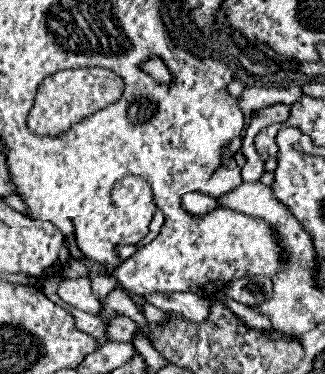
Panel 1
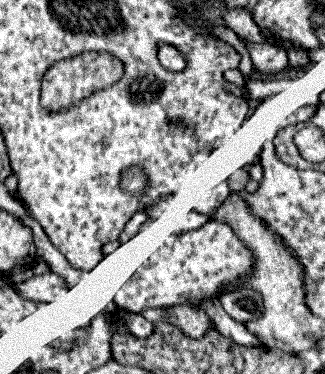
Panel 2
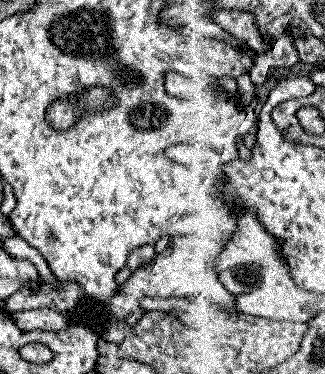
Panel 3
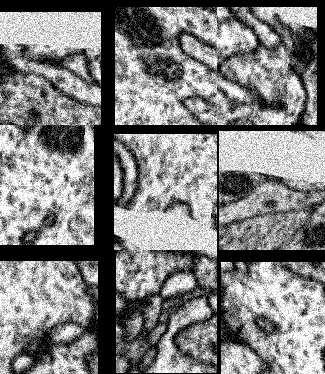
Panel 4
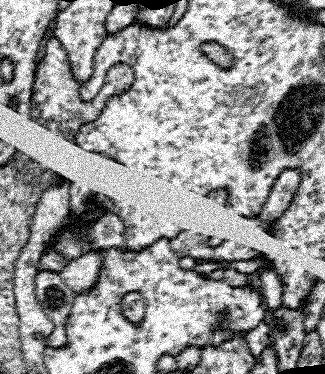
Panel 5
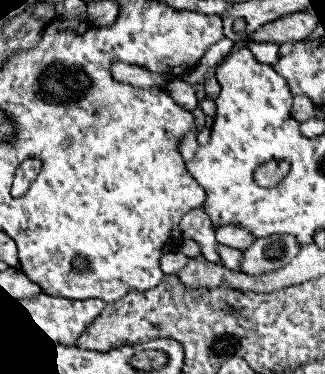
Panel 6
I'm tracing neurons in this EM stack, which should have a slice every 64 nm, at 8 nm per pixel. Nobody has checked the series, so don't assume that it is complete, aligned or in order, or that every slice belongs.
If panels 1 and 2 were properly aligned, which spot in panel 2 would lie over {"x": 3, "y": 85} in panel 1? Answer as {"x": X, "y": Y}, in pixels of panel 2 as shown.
{"x": 11, "y": 71}

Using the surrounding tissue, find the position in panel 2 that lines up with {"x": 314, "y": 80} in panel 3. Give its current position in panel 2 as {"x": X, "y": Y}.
{"x": 314, "y": 106}

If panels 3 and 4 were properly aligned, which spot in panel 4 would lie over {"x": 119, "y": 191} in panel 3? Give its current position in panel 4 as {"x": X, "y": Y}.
{"x": 10, "y": 275}

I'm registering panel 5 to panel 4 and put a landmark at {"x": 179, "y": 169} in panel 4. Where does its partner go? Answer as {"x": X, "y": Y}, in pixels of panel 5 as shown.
{"x": 164, "y": 78}

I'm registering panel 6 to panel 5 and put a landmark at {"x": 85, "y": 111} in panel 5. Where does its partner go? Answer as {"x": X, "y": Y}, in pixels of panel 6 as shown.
{"x": 125, "y": 287}

